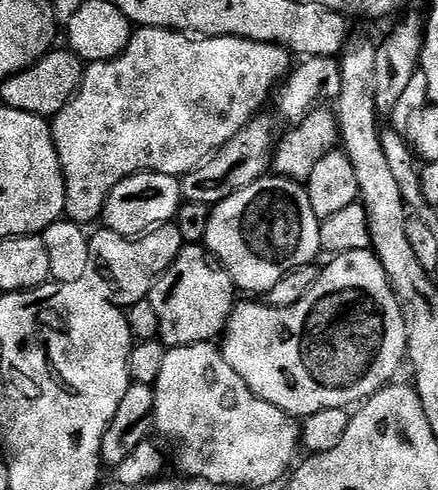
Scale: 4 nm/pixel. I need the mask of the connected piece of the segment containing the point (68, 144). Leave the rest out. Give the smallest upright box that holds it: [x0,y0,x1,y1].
[51,28,291,226]

